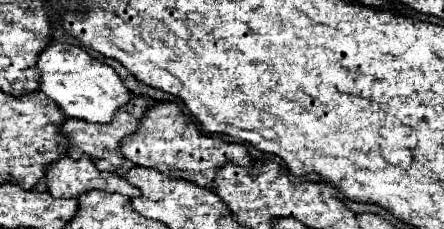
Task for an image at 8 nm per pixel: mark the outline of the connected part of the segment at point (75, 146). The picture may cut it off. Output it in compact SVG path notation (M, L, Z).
M116 111L114 115L114 121L112 123L88 123L88 121L78 121L78 119L68 119L64 123L64 133L70 141L70 151L68 155L72 159L80 159L82 153L88 155L92 161L102 161L102 163L96 163L96 167L100 171L118 171L122 165L124 165L124 155L120 151L120 143L122 139L126 139L128 135L132 135L134 131L138 129L138 119L134 119L130 113L126 111Z

